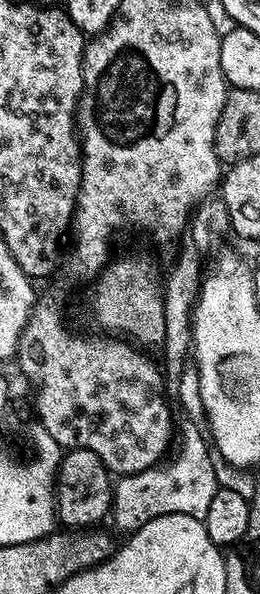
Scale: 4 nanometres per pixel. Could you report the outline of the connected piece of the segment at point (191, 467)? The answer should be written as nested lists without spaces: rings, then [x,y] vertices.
[[[185,424],[183,440],[180,441],[179,452],[175,456],[172,454],[166,461],[141,473],[122,476],[114,484],[113,519],[115,515],[117,530],[134,533],[149,521],[166,515],[192,515],[194,519],[203,518],[219,488],[213,455],[209,450],[208,440],[204,436],[203,439],[193,424]]]

